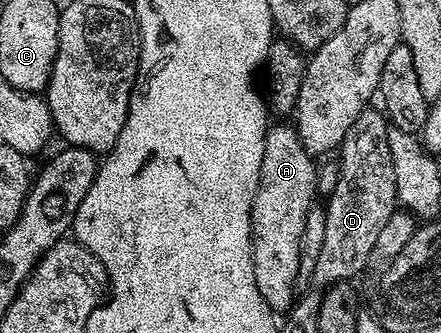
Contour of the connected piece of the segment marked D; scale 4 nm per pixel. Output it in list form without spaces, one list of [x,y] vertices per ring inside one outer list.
[[[367,110],[359,114],[356,122],[348,130],[341,148],[336,152],[340,178],[336,190],[325,201],[326,221],[324,222],[324,246],[320,249],[320,258],[316,261],[313,283],[325,290],[331,284],[353,281],[354,275],[370,262],[372,246],[380,234],[381,228],[392,218],[399,203],[396,188],[396,176],[393,174],[392,156],[388,150],[388,121],[381,111]]]

